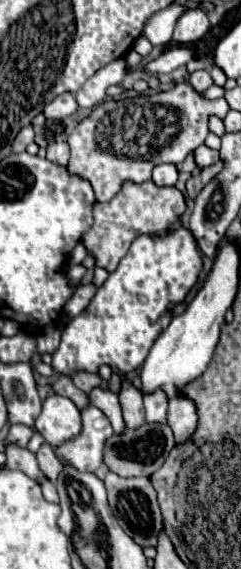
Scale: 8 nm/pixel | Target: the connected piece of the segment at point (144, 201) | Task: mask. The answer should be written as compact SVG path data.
M153 180L141 184L125 182L113 200L103 204L97 202L93 206L95 222L83 234L81 242L87 248L87 254L95 258L95 266L113 272L137 236L165 236L171 224L177 222L185 210L185 194L179 192L175 186L157 186Z

